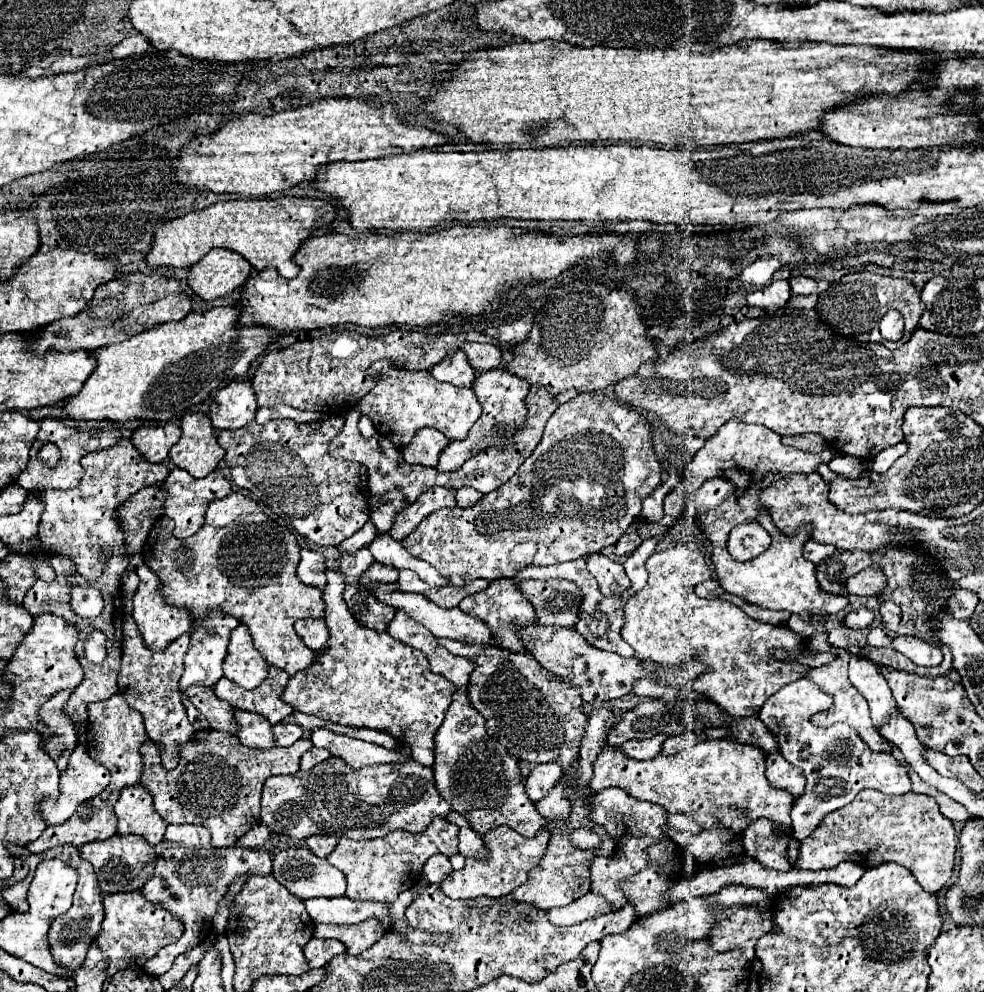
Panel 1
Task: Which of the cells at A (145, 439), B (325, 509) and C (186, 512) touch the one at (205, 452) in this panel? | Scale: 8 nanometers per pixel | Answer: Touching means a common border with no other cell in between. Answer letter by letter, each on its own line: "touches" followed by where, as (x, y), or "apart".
A: touches (178, 440)
B: touches (220, 444)
C: touches (192, 474)

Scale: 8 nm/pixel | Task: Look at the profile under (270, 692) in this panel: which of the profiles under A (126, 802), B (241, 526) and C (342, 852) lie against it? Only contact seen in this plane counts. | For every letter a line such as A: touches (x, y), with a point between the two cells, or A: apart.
A: apart
B: touches (281, 668)
C: apart

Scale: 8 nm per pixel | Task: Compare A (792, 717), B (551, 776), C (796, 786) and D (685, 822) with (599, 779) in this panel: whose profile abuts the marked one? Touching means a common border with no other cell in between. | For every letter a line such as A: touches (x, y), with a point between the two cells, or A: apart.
A: touches (790, 815)
B: apart
C: touches (772, 785)
D: touches (685, 814)

